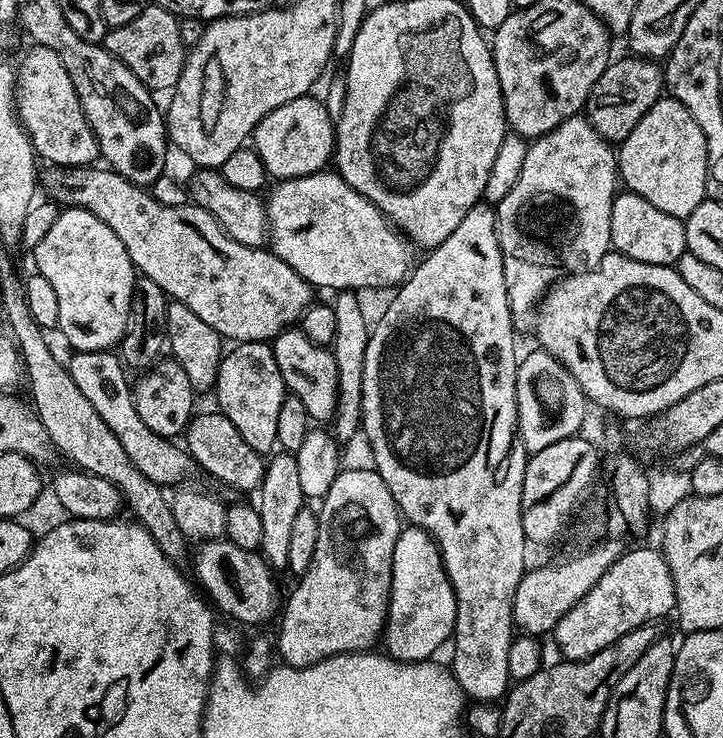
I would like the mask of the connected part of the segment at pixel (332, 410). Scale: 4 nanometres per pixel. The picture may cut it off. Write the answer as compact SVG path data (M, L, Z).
M285 329L272 342L272 353L282 374L285 387L306 406L309 417L316 422L331 421L336 414L336 396L339 390L335 358L328 348L320 348L299 329Z

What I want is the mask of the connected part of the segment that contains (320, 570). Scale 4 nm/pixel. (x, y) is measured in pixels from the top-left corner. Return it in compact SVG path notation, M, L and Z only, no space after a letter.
M318 536L318 547L314 549L314 558L310 562L310 566L299 577L300 580L296 584L296 589L292 593L287 593L286 603L282 608L282 615L280 620L280 656L285 665L290 668L305 668L311 664L316 664L319 660L325 660L331 656L342 656L346 652L367 652L377 647L378 641L381 639L382 633L385 629L385 624L388 620L388 604L391 598L391 586L392 586L392 559L394 558L394 542L396 538L376 538L376 540L364 540L364 550L362 550L362 562L366 562L366 570L364 574L358 574L358 576L348 576L348 570L344 568L344 574L336 574L336 566L334 566L334 560L332 560L332 552L330 552L330 546L324 546L324 536Z

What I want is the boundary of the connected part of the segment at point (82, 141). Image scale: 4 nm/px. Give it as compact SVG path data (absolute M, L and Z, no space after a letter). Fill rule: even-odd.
M39 46L29 47L24 61L18 64L16 75L15 112L20 124L35 148L35 154L41 161L52 166L79 168L92 166L100 156L100 147L92 130L86 130L88 122L82 122L83 110L72 108L72 96L75 94L74 82L62 66L62 58L54 50Z

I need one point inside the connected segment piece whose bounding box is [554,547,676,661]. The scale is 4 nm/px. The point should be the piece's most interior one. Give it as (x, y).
(637, 589)

